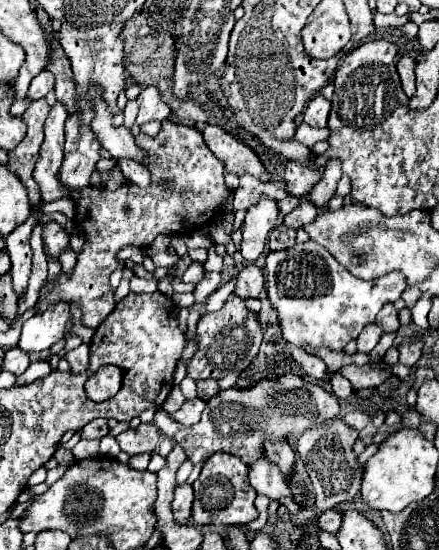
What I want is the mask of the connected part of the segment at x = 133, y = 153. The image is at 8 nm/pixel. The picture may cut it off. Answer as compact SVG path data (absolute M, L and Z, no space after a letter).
M95 88L89 92L89 96L95 106L95 118L93 118L91 126L93 126L93 132L95 132L97 140L101 142L101 146L107 148L115 160L129 158L139 164L147 164L151 156L137 146L131 130L129 128L113 128L113 124L111 124L113 114L107 112L103 98L101 98L101 90Z

